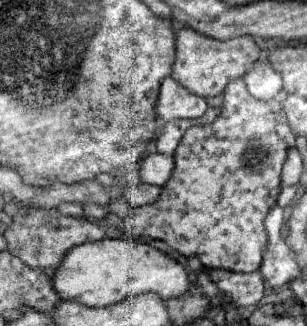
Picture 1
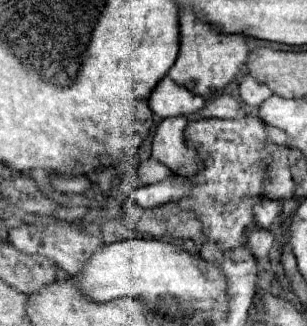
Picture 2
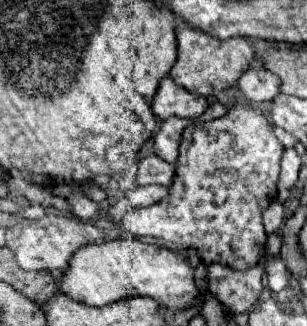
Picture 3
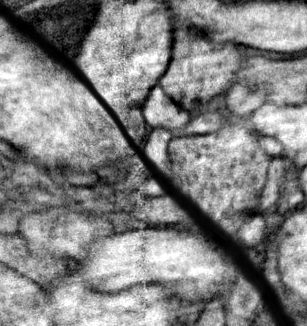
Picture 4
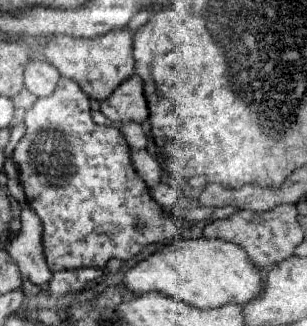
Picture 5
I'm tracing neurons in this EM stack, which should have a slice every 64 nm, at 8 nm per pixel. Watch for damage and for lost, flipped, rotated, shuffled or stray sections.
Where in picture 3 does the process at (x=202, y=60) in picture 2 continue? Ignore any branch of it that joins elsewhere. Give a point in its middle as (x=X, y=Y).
(x=206, y=66)

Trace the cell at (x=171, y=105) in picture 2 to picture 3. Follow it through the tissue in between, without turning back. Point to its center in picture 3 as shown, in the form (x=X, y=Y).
(x=171, y=100)

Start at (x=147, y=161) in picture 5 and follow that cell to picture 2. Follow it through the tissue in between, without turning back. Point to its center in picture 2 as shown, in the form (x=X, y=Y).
(x=151, y=172)

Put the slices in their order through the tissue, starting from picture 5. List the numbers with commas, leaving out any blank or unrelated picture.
5, 1, 3, 4, 2

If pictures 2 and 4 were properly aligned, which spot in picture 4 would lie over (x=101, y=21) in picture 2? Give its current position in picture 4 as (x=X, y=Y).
(x=91, y=30)

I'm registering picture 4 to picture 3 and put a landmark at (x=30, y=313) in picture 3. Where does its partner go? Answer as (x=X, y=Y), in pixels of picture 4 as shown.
(x=42, y=303)

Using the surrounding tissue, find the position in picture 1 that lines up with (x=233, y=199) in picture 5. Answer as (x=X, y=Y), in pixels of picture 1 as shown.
(x=73, y=199)

